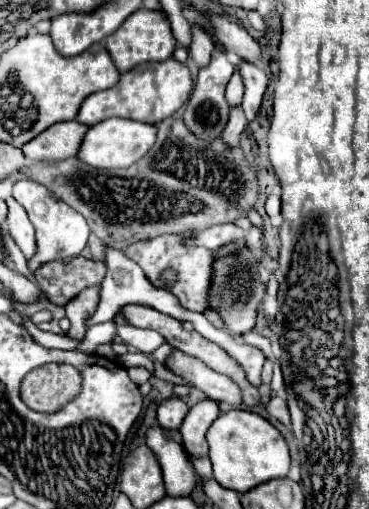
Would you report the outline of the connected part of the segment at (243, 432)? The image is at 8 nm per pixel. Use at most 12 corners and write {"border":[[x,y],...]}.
{"border":[[231,409],[207,431],[213,477],[245,493],[283,478],[283,435]]}

